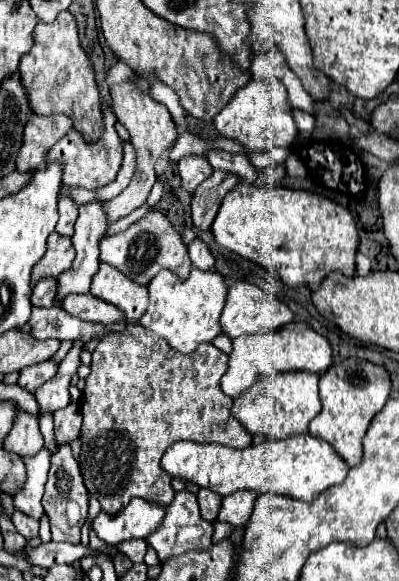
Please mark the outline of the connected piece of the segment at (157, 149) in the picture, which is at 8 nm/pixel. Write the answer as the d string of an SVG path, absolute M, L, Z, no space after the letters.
M126 79L118 85L110 87L110 95L114 101L114 113L118 117L118 123L122 123L128 133L130 133L130 143L134 147L136 153L136 171L132 175L130 185L112 201L108 201L104 205L104 213L108 223L118 221L120 217L126 217L128 213L132 213L136 207L142 207L146 203L146 197L152 189L152 185L156 183L156 161L168 153L168 149L174 145L176 141L176 125L168 113L168 109L162 103L156 103L148 93L144 93L144 89L140 89L134 81Z

